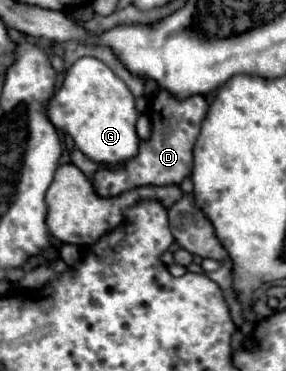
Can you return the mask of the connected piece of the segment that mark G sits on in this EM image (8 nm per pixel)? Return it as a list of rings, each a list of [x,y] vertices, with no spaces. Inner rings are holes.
[[[83,56],[69,66],[61,88],[47,102],[45,114],[59,132],[69,134],[75,146],[97,164],[119,166],[139,152],[133,94],[119,76],[93,56]]]

